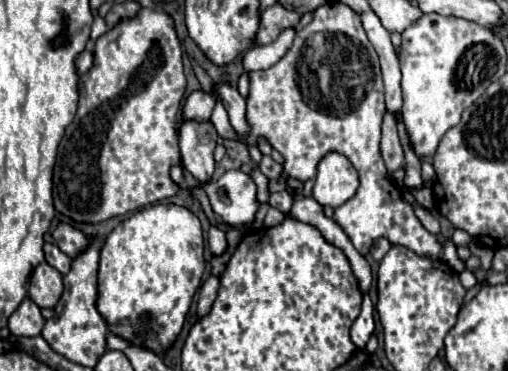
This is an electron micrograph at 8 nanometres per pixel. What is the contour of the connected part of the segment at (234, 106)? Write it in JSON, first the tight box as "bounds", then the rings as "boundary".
{"bounds":[217,84,249,136],"boundary":[[[227,84],[217,86],[217,92],[221,96],[225,110],[229,112],[231,126],[235,128],[235,132],[239,136],[247,136],[249,134],[249,122],[247,122],[247,116],[245,116],[245,98],[237,92],[237,88],[231,88]]]}

